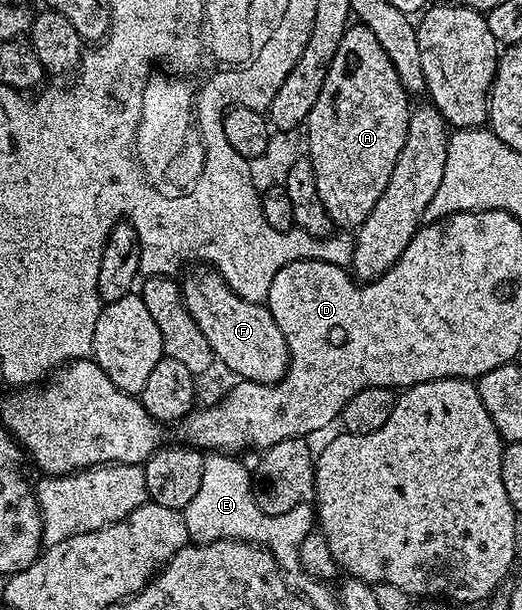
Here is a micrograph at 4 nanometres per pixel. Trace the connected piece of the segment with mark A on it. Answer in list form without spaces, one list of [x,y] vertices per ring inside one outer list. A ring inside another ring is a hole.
[[[351,25],[345,30],[343,41],[339,41],[339,49],[335,53],[335,61],[331,61],[331,69],[327,69],[327,78],[323,81],[323,89],[319,89],[319,98],[315,105],[311,105],[311,113],[303,124],[303,131],[309,134],[309,151],[307,157],[313,166],[315,185],[319,193],[319,201],[323,201],[323,209],[332,217],[334,224],[341,229],[356,229],[361,226],[362,221],[375,209],[375,201],[383,197],[383,189],[387,189],[387,181],[391,181],[391,169],[395,169],[395,161],[399,161],[399,153],[403,150],[403,141],[407,141],[407,129],[409,128],[409,117],[411,114],[411,96],[403,89],[399,81],[399,73],[395,73],[395,65],[391,65],[391,57],[387,57],[383,45],[379,45],[375,33],[364,25]]]

